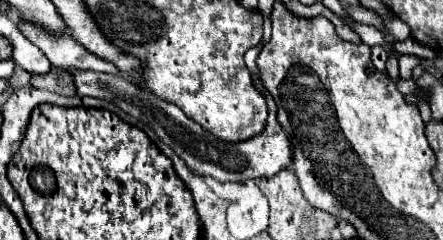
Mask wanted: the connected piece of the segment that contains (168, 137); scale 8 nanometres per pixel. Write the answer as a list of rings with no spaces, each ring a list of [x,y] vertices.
[[[69,70],[69,74],[73,76],[77,96],[93,96],[93,98],[103,98],[103,100],[115,102],[123,112],[131,114],[133,118],[137,118],[139,122],[143,122],[147,126],[153,126],[159,140],[165,142],[167,146],[171,146],[173,152],[177,152],[177,156],[181,160],[185,160],[187,168],[191,172],[197,172],[199,176],[213,176],[219,182],[245,182],[251,178],[273,176],[291,164],[291,146],[289,146],[289,140],[287,140],[283,128],[275,120],[277,106],[269,94],[267,94],[269,118],[267,118],[263,132],[245,140],[245,142],[227,144],[227,142],[213,138],[209,132],[205,132],[197,122],[187,118],[181,112],[181,108],[177,108],[175,104],[161,100],[147,88],[143,90],[133,78],[125,80],[121,74],[113,76],[113,74],[93,72],[93,70],[89,70],[89,72],[87,70],[85,72]]]

